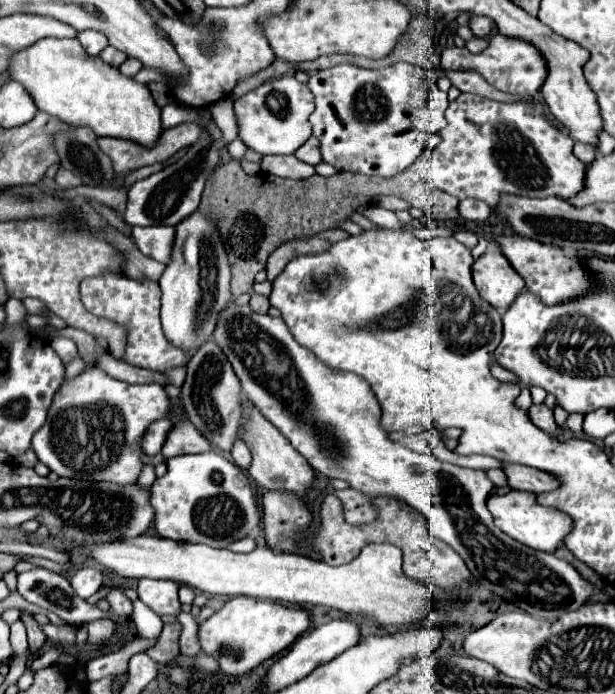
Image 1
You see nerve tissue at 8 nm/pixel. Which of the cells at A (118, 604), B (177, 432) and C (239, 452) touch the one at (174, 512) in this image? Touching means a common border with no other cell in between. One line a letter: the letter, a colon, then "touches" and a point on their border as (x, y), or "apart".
A: apart
B: touches (189, 453)
C: touches (236, 465)

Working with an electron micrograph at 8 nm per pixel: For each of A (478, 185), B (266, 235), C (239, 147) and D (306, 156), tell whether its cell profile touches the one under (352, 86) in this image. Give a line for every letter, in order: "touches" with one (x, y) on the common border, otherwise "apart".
A: touches (445, 117)
B: touches (383, 176)
C: apart
D: touches (319, 147)

